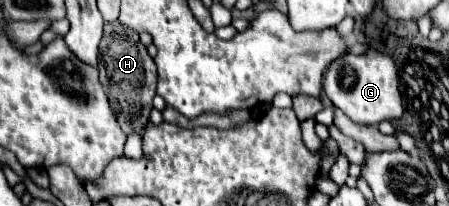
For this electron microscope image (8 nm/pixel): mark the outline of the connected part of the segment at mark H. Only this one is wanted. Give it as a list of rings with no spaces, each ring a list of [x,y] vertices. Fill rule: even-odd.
[[[106,26],[100,44],[100,84],[114,108],[114,116],[120,128],[130,134],[144,136],[144,128],[150,122],[152,98],[156,94],[156,64],[148,56],[146,48],[138,40],[138,32],[122,26]]]

